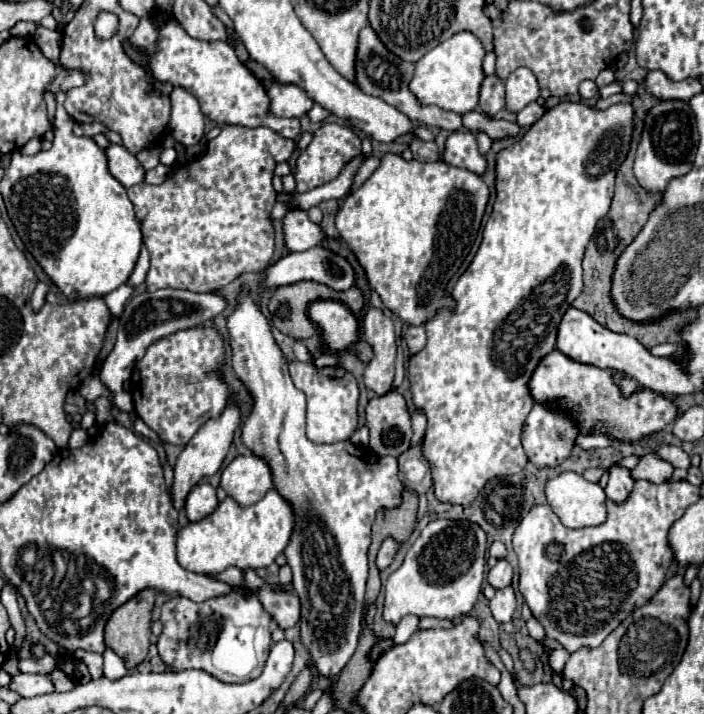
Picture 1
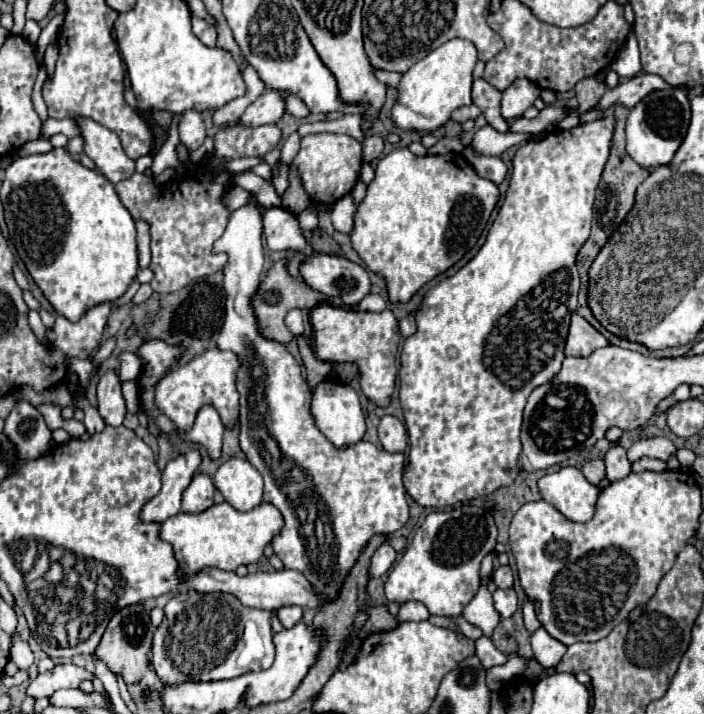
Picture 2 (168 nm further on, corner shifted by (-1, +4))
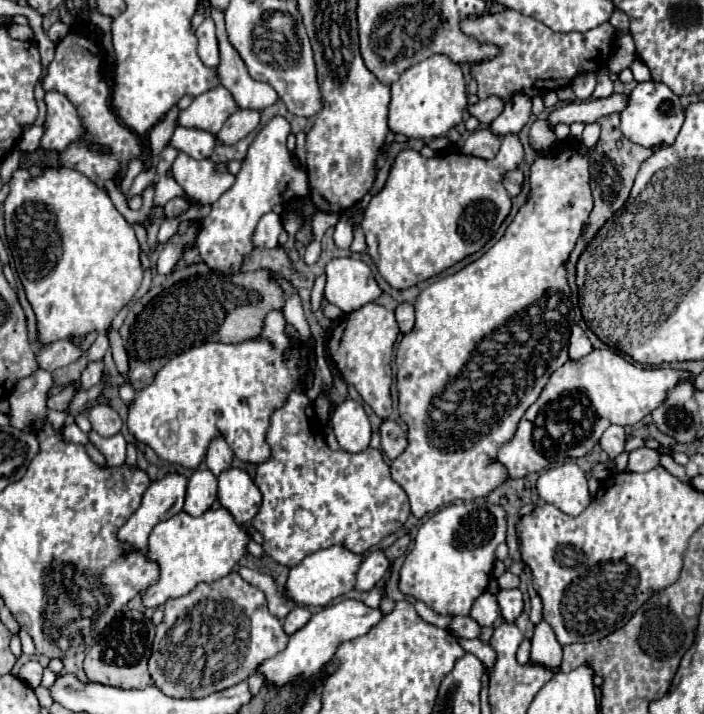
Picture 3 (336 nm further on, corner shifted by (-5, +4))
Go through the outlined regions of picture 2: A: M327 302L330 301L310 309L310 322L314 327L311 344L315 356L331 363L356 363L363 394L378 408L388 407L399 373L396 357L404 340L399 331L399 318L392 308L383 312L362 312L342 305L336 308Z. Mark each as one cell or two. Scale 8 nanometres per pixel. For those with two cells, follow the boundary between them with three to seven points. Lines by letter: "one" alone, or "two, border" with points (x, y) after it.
A: one

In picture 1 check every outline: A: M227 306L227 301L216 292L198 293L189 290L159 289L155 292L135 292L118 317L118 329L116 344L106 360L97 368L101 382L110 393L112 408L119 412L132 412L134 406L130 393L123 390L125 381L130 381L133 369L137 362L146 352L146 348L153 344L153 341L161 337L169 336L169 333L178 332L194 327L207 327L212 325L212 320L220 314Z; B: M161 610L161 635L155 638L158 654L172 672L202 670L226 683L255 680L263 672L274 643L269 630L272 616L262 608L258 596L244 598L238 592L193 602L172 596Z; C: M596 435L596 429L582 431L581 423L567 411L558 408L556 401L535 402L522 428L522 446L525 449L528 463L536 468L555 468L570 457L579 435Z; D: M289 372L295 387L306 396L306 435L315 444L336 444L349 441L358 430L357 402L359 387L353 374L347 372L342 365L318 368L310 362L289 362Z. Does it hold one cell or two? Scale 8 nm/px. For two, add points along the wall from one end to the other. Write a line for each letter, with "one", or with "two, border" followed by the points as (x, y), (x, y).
A: one
B: one
C: one
D: one

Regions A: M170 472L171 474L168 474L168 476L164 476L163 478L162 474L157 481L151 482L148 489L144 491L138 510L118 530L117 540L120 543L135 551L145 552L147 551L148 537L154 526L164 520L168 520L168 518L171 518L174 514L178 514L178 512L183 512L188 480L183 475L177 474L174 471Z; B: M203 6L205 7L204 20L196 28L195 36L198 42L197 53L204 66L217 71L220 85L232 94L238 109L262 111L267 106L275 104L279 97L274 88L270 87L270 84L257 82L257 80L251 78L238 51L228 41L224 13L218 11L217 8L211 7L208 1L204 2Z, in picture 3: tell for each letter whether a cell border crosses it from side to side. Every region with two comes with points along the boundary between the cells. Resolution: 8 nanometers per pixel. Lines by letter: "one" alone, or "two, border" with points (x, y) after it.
A: one
B: two, border (211, 7), (210, 17), (214, 22), (218, 45), (217, 70)

